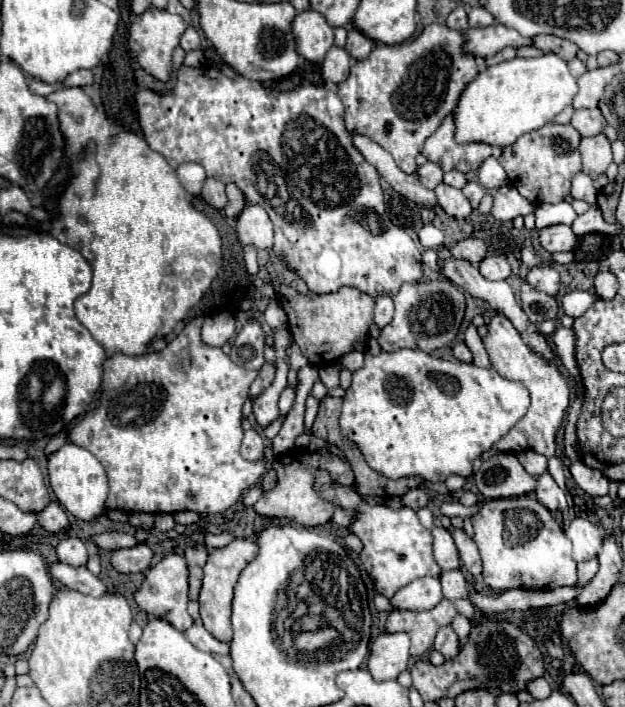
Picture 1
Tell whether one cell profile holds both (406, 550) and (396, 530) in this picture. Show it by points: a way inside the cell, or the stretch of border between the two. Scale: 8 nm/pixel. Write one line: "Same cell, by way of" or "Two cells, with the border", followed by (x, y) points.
Same cell, by way of (404, 540)

